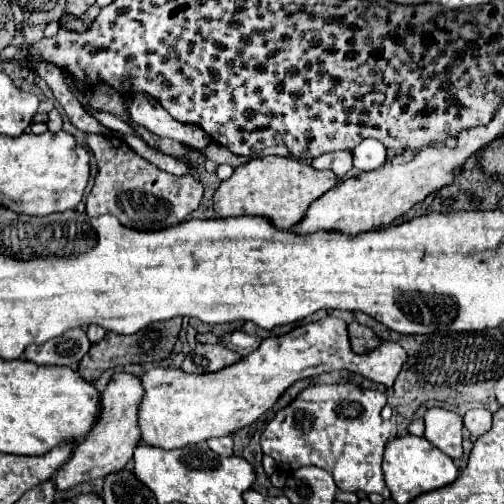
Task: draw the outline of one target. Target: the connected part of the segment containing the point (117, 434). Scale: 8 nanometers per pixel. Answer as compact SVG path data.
M114 374L106 390L102 392L102 412L100 420L94 424L92 432L86 440L76 446L72 458L62 466L56 474L56 488L68 490L74 484L104 478L110 472L122 470L130 460L134 448L140 444L140 426L138 426L138 408L140 400L144 398L144 386L140 386L140 378L134 374Z

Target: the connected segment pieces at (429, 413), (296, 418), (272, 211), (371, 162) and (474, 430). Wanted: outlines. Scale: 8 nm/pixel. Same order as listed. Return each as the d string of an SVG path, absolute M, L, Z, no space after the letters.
M428 408L424 414L428 438L436 448L448 454L452 460L460 460L462 456L462 418L452 410L444 408Z
M316 384L306 388L288 408L276 412L276 416L268 422L262 434L262 450L272 456L276 464L284 470L296 470L300 466L318 466L322 470L330 470L334 482L340 490L348 492L366 492L380 494L382 498L390 498L390 490L382 478L382 456L392 434L392 424L380 418L380 410L386 406L386 394L376 390L362 390L354 384Z
M264 156L252 158L244 166L234 168L234 174L224 180L214 192L214 212L218 216L268 216L280 230L294 228L306 216L308 206L332 190L340 178L328 170L314 170L310 164L296 158Z
M372 138L360 142L352 150L352 154L354 154L354 168L358 168L360 172L374 170L386 162L384 144L380 144L380 140L372 140Z
M474 408L464 414L464 426L472 436L482 436L492 426L492 412L486 408Z

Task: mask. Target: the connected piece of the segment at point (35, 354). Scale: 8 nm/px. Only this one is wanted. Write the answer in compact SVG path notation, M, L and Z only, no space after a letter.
M72 328L64 332L58 338L52 338L40 346L32 344L26 348L24 358L28 362L40 364L40 366L68 366L76 368L78 362L88 354L90 350L90 340L86 336L86 330L82 328Z

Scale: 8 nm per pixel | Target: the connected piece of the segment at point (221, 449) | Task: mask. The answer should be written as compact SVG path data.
M224 436L224 438L212 438L208 440L208 446L220 454L220 456L232 456L232 438Z

